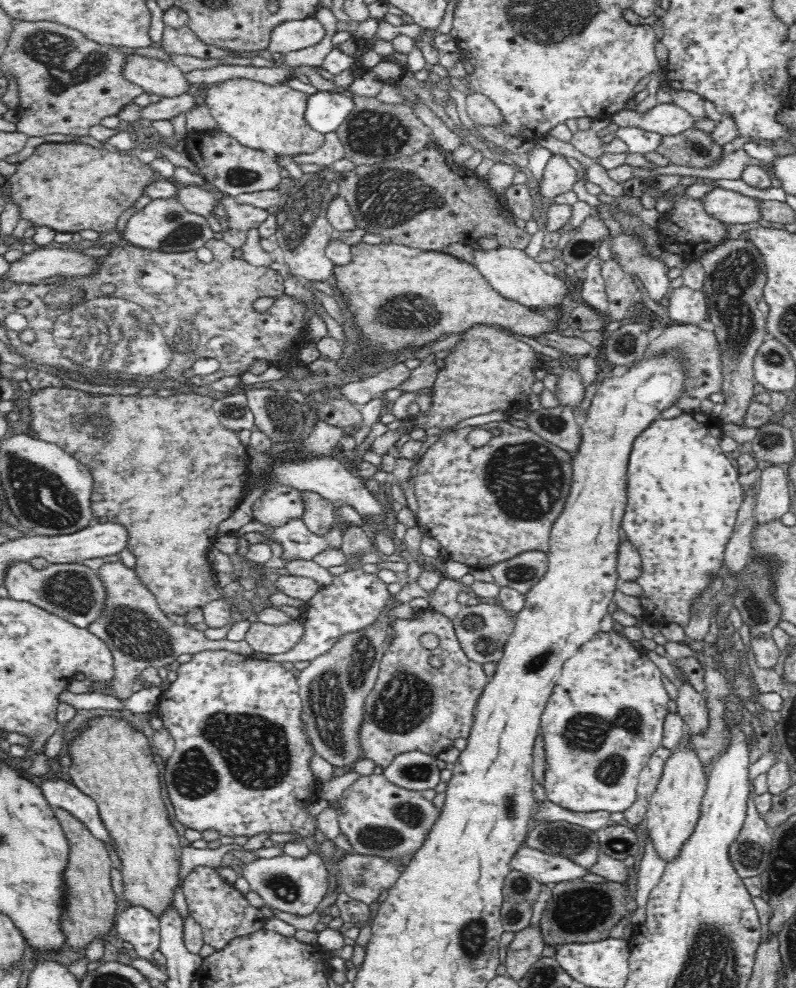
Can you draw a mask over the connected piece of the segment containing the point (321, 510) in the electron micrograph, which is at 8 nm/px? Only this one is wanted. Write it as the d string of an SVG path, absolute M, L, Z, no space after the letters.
M307 490L302 491L302 497L304 497L304 505L306 505L303 516L305 525L310 529L310 532L318 536L326 536L333 529L334 502Z

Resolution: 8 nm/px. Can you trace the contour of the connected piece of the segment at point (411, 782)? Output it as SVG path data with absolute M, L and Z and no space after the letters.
M419 750L402 752L384 767L382 775L396 786L411 791L434 789L440 782L441 770L436 765L437 759Z

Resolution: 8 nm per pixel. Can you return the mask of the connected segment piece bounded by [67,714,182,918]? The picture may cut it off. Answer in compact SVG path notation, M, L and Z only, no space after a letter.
M125 714L122 717L93 717L81 729L81 735L68 745L71 766L67 773L82 792L96 801L100 819L110 832L113 846L121 859L124 905L140 905L159 918L170 905L173 905L175 888L180 885L182 846L178 841L176 830L168 819L168 812L160 793L162 792L162 784L158 777L160 772L155 765L148 738L127 720Z

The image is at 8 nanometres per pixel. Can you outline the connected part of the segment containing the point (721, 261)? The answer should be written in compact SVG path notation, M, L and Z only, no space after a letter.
M730 239L707 250L700 258L705 277L702 291L706 296L709 320L714 323L715 337L720 343L722 355L722 388L725 404L722 405L720 421L744 426L748 404L752 402L756 382L752 371L754 358L768 334L766 317L756 304L763 298L766 284L765 264L760 251L745 239Z

